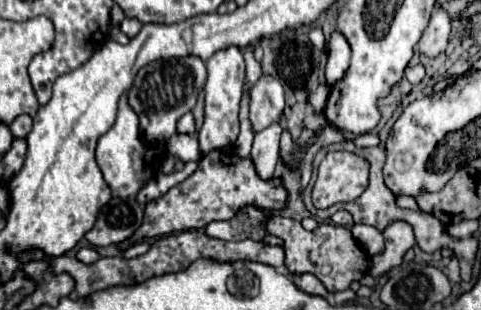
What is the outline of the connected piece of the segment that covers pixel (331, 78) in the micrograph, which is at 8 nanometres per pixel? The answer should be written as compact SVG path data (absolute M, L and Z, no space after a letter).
M333 32L331 40L327 44L327 70L325 70L329 86L333 86L337 80L341 80L341 76L347 72L349 56L351 56L351 48L349 48L347 40L339 32Z

